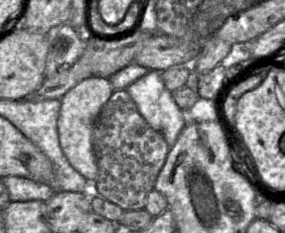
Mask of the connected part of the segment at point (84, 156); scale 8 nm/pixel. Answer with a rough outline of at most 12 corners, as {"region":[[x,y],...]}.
{"region":[[109,78],[79,82],[60,99],[60,147],[89,182],[98,175],[93,126]]}

